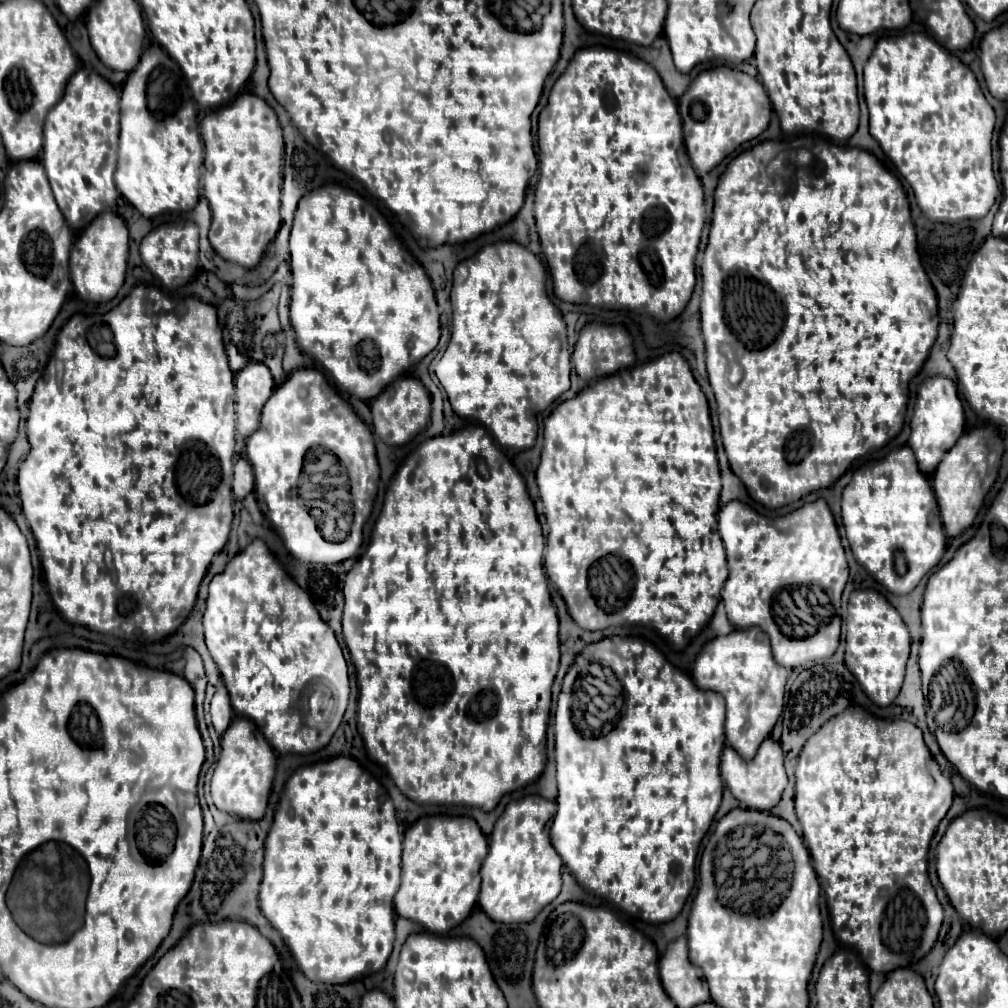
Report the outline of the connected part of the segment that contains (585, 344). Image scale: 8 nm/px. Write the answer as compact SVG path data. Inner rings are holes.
M586 324L580 332L580 338L574 346L572 362L582 380L594 380L602 376L616 374L620 368L628 368L634 364L632 338L622 326L604 326L604 324Z

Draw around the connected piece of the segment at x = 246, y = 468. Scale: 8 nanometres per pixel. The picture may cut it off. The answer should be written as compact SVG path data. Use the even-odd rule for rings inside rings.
M240 458L234 464L234 480L232 480L232 492L238 500L248 496L254 490L254 472L246 458Z

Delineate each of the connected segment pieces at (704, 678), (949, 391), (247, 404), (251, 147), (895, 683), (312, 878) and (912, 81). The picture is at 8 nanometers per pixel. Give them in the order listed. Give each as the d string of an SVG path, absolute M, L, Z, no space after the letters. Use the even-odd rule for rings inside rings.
M760 628L734 630L726 636L710 640L698 654L692 670L692 680L700 690L712 690L726 700L726 744L732 746L744 760L756 756L758 746L766 740L778 722L784 708L784 686L790 670L776 664L770 652L768 634Z
M934 376L934 378L928 378L920 386L914 414L910 420L910 430L912 432L910 432L908 446L914 450L918 468L922 474L932 476L932 472L940 464L942 456L956 444L956 440L964 432L964 410L962 410L958 392L956 392L956 384L952 380L948 380L944 376Z
M260 362L248 364L248 368L240 370L234 378L236 386L236 430L242 438L252 436L260 426L260 412L266 400L274 390L274 380L268 368Z
M240 94L230 106L224 106L220 110L214 110L210 114L204 116L204 120L200 122L200 134L202 134L202 140L204 140L204 150L206 150L206 160L204 160L204 186L202 186L202 194L206 196L208 204L210 204L210 210L212 210L212 228L210 228L210 244L212 248L228 262L236 262L244 268L254 268L268 242L276 236L278 228L280 228L280 190L282 190L282 154L284 154L284 140L282 140L282 128L278 124L278 118L276 118L276 112L256 94Z
M874 590L850 594L846 618L846 668L856 676L862 690L878 706L888 706L900 692L910 654L910 634L896 608Z
M338 756L328 762L320 762L308 768L298 768L290 780L286 782L284 788L284 800L280 798L280 804L274 814L272 828L268 832L266 844L264 844L264 878L260 884L260 910L264 916L270 920L270 924L282 934L284 944L290 948L298 968L302 974L312 980L312 982L328 982L328 984L346 984L356 980L358 976L364 974L374 974L386 966L386 960L392 952L394 944L394 894L400 888L400 856L402 856L402 832L396 820L396 810L394 804L388 796L388 792L374 780L370 778L356 760L348 756Z
M928 34L882 38L864 66L864 96L869 110L870 134L912 186L916 202L926 218L954 224L968 218L984 218L988 214L998 194L990 150L996 114L968 66L950 52L944 52Z

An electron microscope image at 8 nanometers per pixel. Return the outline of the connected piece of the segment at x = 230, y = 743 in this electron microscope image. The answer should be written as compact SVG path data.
M236 718L222 736L222 754L216 762L210 792L214 806L222 812L244 820L260 820L268 806L268 796L274 780L276 756L270 746L260 746L256 738L256 728L246 718Z

